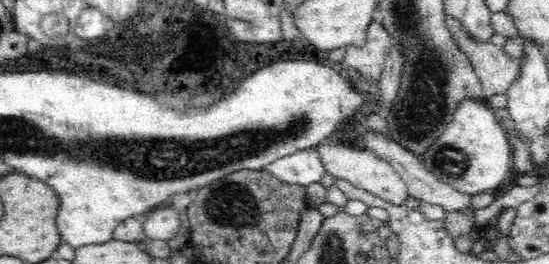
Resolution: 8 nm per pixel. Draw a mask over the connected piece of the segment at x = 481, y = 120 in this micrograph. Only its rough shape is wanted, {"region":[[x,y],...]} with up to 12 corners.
{"region":[[464,99],[423,165],[473,196],[514,170],[489,104]]}

